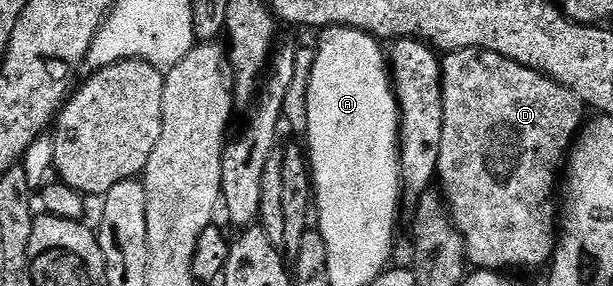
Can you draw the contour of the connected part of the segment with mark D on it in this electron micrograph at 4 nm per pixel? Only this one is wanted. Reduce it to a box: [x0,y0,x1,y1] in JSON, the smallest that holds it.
[436,48,583,270]

